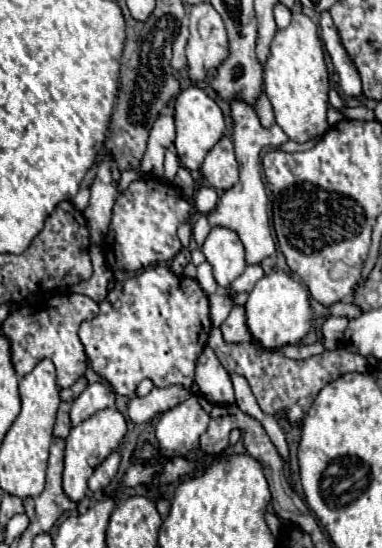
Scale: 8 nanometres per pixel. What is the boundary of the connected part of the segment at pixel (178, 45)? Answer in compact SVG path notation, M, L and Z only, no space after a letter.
M182 26L178 32L178 38L174 42L174 58L172 58L172 68L174 70L182 70L186 68L186 56L184 56L184 46L188 40L188 28Z

